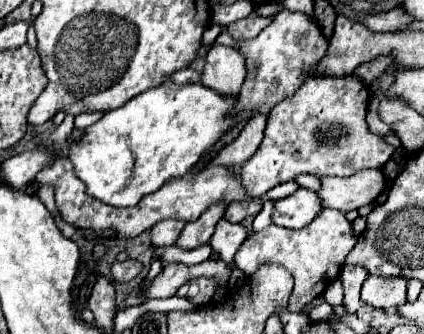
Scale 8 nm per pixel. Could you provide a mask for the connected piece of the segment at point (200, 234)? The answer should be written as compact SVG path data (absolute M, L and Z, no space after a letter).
M214 204L214 208L208 208L196 222L190 222L184 226L184 230L176 240L176 246L182 250L192 250L206 244L214 234L214 228L218 220L224 216L224 212L226 208L222 208L222 204Z

